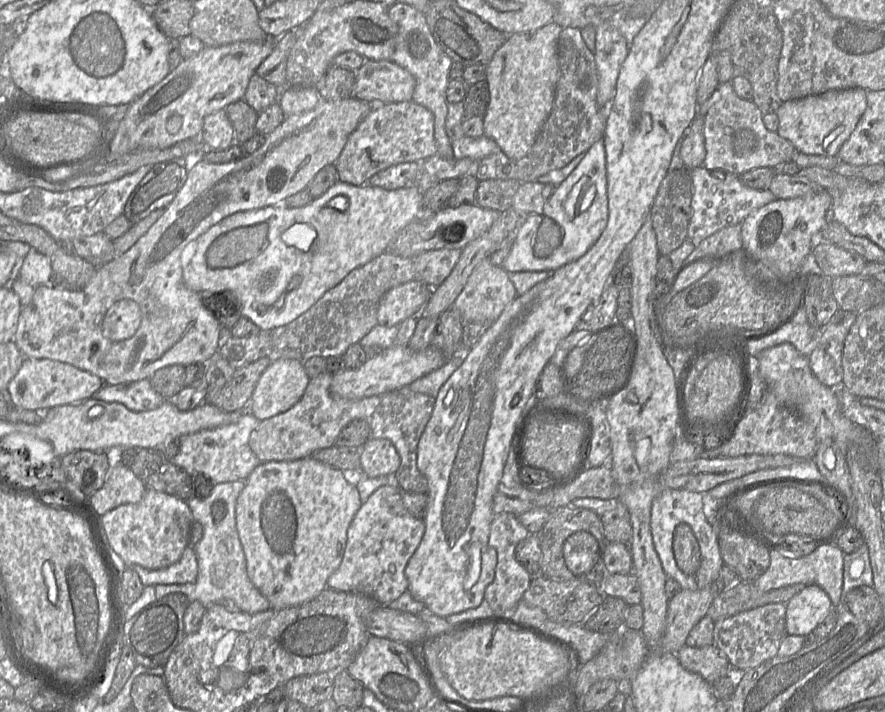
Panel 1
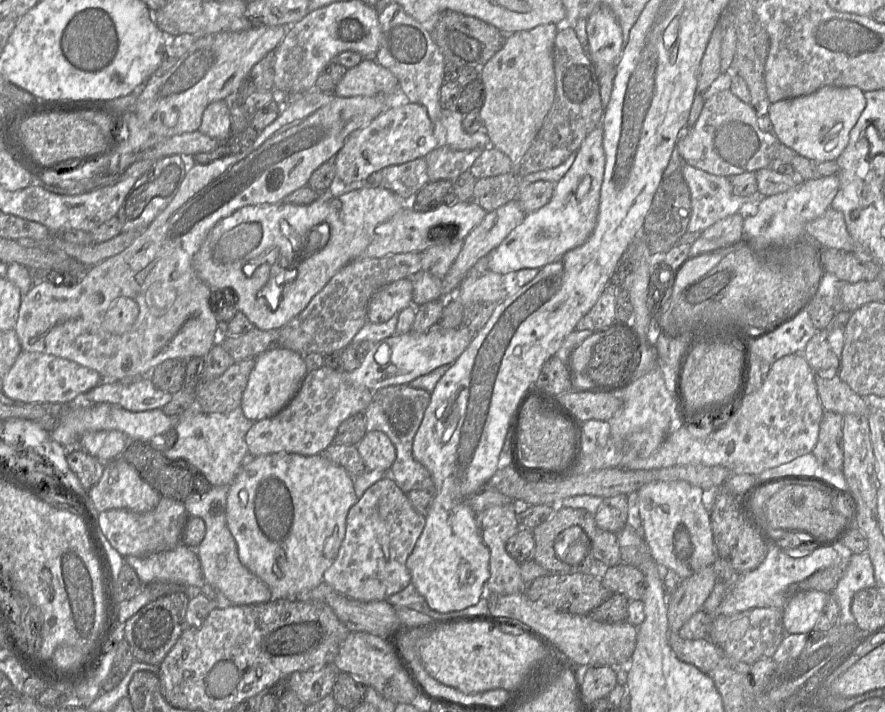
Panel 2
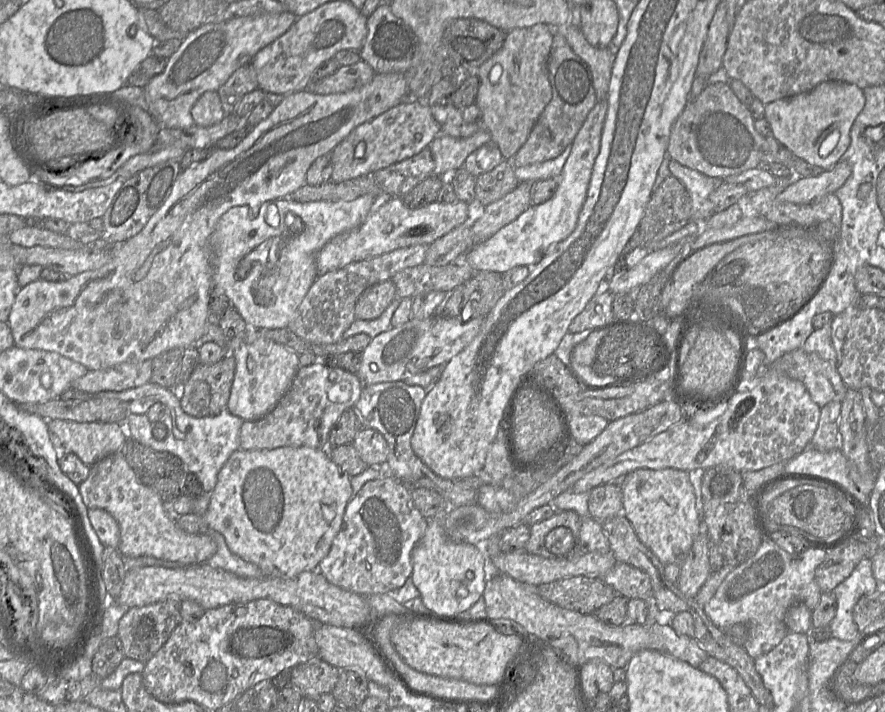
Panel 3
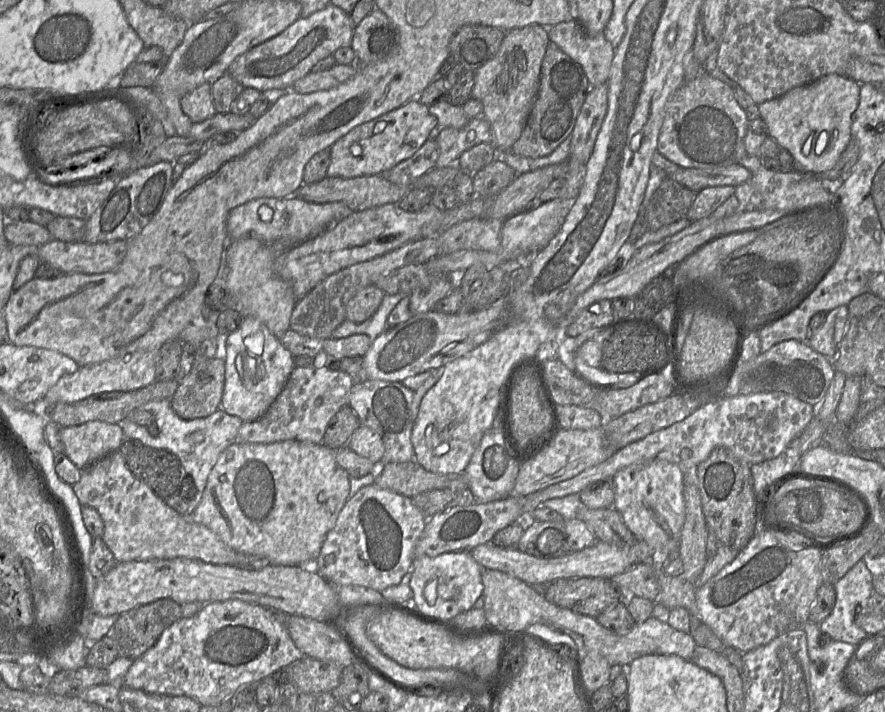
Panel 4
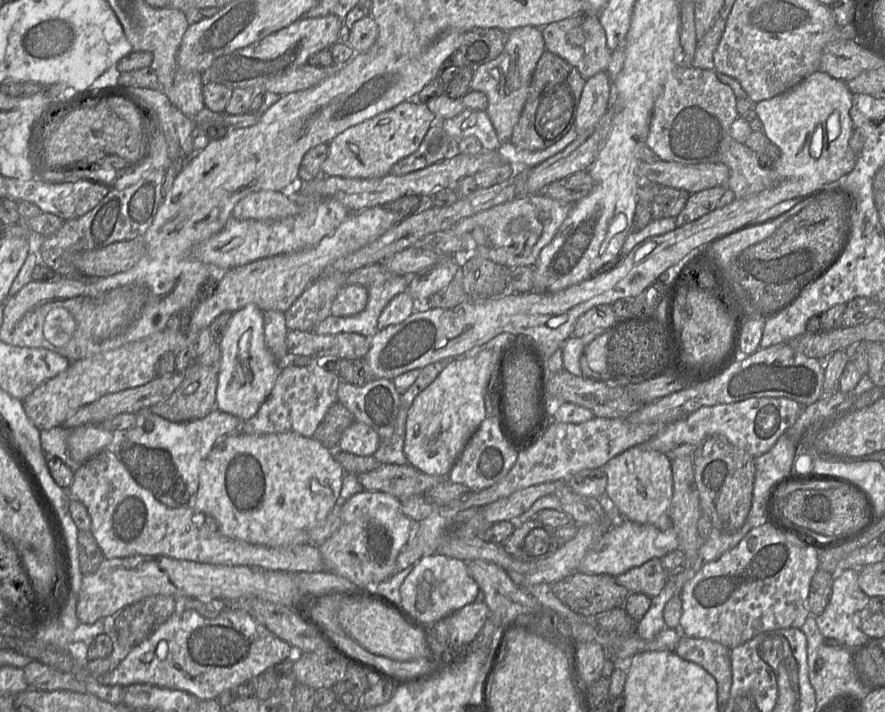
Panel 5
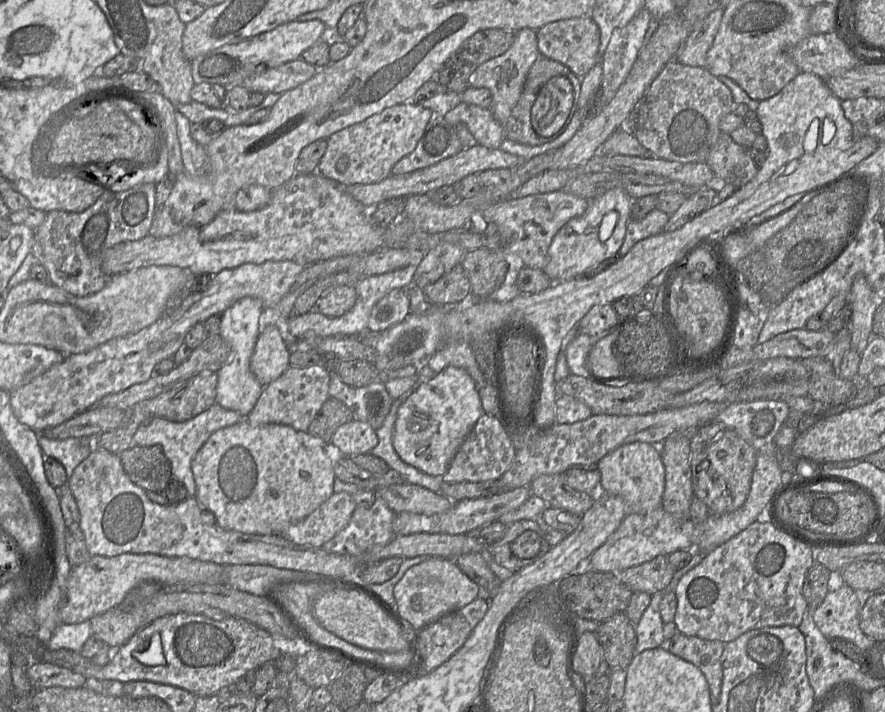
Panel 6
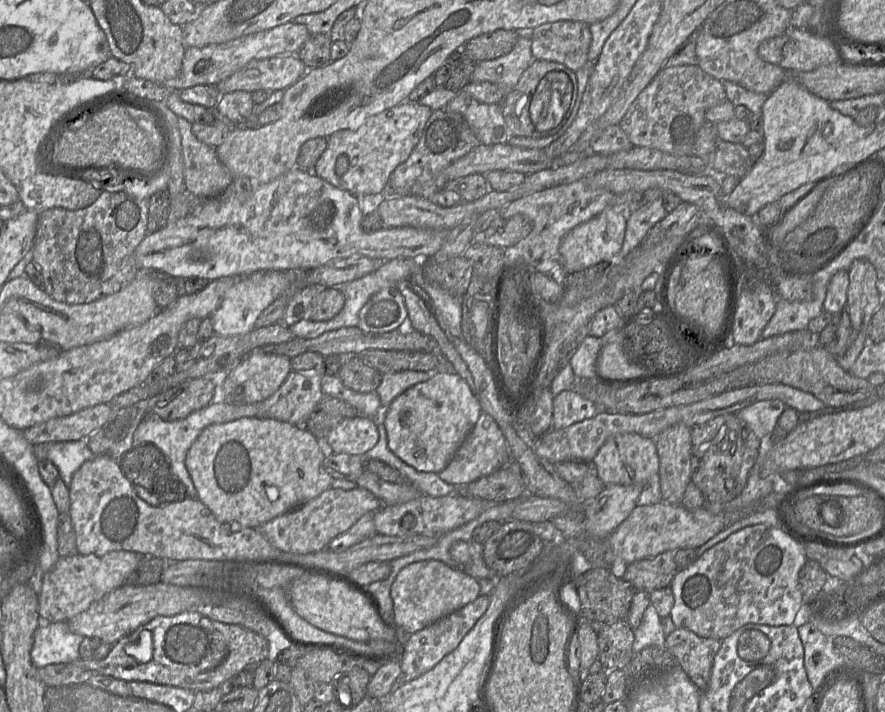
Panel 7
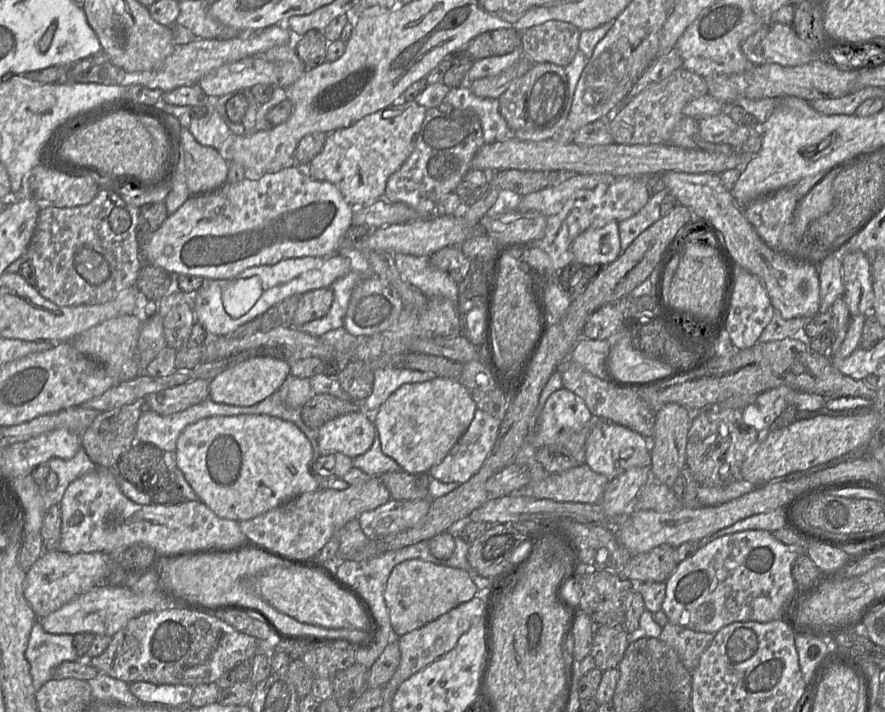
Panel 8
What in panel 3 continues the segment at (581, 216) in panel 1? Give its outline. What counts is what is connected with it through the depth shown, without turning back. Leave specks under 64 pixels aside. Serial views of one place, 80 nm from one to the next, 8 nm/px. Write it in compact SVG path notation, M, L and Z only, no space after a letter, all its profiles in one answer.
M607 99L598 100L589 112L571 145L570 155L558 178L555 195L544 203L530 205L517 219L501 228L490 239L474 245L465 253L467 262L475 271L494 271L504 275L518 266L534 266L552 245L564 240L574 231L600 150L607 106Z

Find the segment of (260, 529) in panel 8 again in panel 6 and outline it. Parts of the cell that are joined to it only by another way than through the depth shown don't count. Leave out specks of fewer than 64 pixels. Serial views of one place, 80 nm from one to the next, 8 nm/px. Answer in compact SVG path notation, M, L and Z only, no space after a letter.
M347 492L333 493L302 521L290 526L282 536L298 545L321 548L350 521L356 500Z

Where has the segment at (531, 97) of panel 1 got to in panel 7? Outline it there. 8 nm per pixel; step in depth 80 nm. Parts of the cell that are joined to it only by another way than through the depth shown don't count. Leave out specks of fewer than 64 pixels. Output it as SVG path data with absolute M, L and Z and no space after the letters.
M524 32L508 54L479 62L471 76L471 82L491 82L507 93L516 86L533 61L531 38Z

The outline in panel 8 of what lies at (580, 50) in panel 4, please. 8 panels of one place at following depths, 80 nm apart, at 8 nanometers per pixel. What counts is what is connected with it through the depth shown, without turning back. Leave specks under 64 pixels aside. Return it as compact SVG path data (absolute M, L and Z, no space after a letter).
M547 21L520 35L523 57L535 63L552 63L565 67L579 51L581 31L568 22Z

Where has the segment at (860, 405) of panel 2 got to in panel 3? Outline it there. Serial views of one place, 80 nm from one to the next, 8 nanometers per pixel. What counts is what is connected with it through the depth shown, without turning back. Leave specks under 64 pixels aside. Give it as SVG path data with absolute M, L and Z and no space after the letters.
M803 348L785 353L767 368L802 382L813 402L820 407L833 400L842 401L848 390L836 363L830 363Z

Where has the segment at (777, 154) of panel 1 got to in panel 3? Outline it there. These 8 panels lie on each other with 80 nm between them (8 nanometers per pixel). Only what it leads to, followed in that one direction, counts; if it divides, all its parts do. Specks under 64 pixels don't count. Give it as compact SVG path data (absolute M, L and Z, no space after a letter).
M708 83L697 97L689 100L675 120L669 136L667 155L670 159L707 176L725 179L728 176L762 166L761 153L765 137L756 131L754 118L748 107L738 100L728 83Z

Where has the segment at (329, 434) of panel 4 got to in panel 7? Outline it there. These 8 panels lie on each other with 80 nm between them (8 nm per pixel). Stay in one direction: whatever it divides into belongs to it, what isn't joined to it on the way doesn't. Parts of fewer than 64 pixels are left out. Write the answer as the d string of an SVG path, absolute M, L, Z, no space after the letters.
M323 396L304 423L318 440L325 440L329 432L345 419L361 415L351 404L331 396Z

